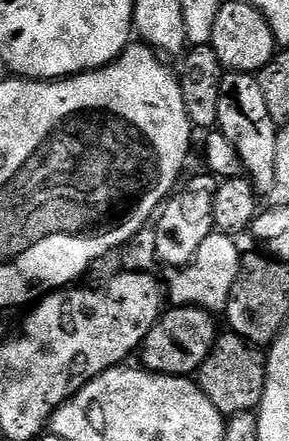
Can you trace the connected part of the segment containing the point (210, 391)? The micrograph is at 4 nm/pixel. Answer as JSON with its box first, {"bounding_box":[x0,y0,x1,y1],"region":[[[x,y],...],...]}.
{"bounding_box":[199,334,265,418],"region":[[[236,334],[218,335],[217,343],[213,345],[211,354],[201,364],[199,383],[203,394],[215,402],[215,410],[219,410],[226,418],[240,412],[252,412],[261,405],[265,389],[265,362],[256,347],[248,340],[242,340]]]}

